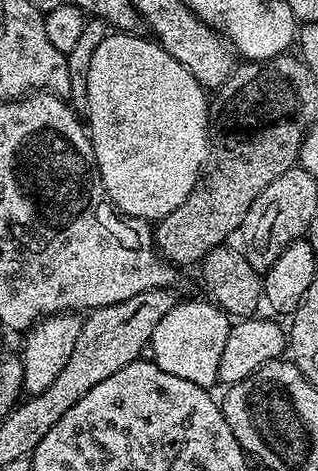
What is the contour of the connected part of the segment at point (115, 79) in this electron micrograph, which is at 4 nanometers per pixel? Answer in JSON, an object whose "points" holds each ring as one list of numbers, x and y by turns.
{"points":[[108,33,105,41,101,41,101,45,97,45,97,49,93,53,93,61,89,64,85,123,89,128,91,148,95,154,95,164,99,170,99,176,113,206,125,215,132,215,134,219,158,221,164,219,169,213,173,213,173,209,177,209,186,201,199,179,199,172,206,162,207,147,210,143,210,106,206,90,193,77,191,71,185,69,185,65,181,65,181,61,169,57,169,53,165,53,165,49,158,43,150,38,142,39,141,36,142,34,139,33]]}

